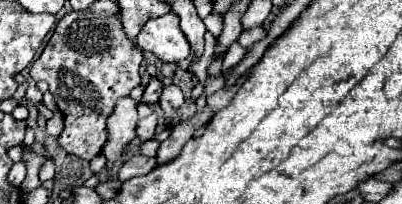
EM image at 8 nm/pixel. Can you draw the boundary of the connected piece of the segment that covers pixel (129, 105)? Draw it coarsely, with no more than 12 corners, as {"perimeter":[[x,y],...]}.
{"perimeter":[[123,97],[109,121],[103,155],[117,161],[135,139],[137,101]]}

